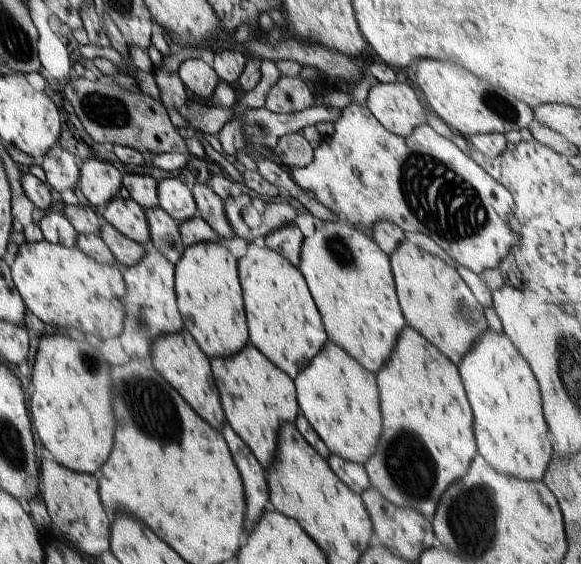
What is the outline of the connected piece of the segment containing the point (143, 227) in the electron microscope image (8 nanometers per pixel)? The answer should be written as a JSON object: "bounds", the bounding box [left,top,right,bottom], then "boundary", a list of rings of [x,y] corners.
{"bounds":[101,195,150,245],"boundary":[[[120,195],[107,203],[101,215],[125,237],[139,245],[150,240],[150,231],[145,210],[133,198],[124,199]]]}

